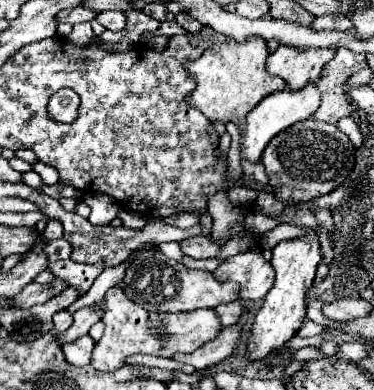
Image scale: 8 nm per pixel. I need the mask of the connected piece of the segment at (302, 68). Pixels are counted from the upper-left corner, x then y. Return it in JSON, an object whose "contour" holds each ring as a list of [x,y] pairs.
{"contour":[[[279,47],[267,57],[267,71],[283,77],[291,91],[299,91],[309,83],[319,81],[321,69],[335,57],[333,49],[307,49],[297,51],[291,47]]]}

